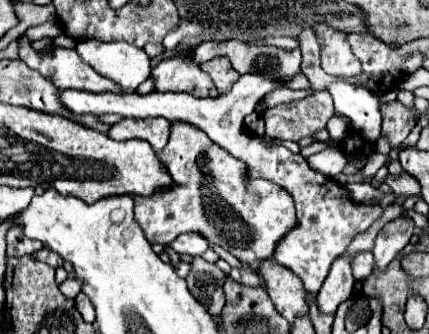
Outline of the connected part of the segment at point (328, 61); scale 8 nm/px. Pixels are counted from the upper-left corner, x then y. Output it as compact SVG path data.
M315 24L313 27L318 42L320 42L320 56L322 56L322 68L340 78L350 78L360 74L361 62L350 52L348 44L348 32L337 30L326 24Z

